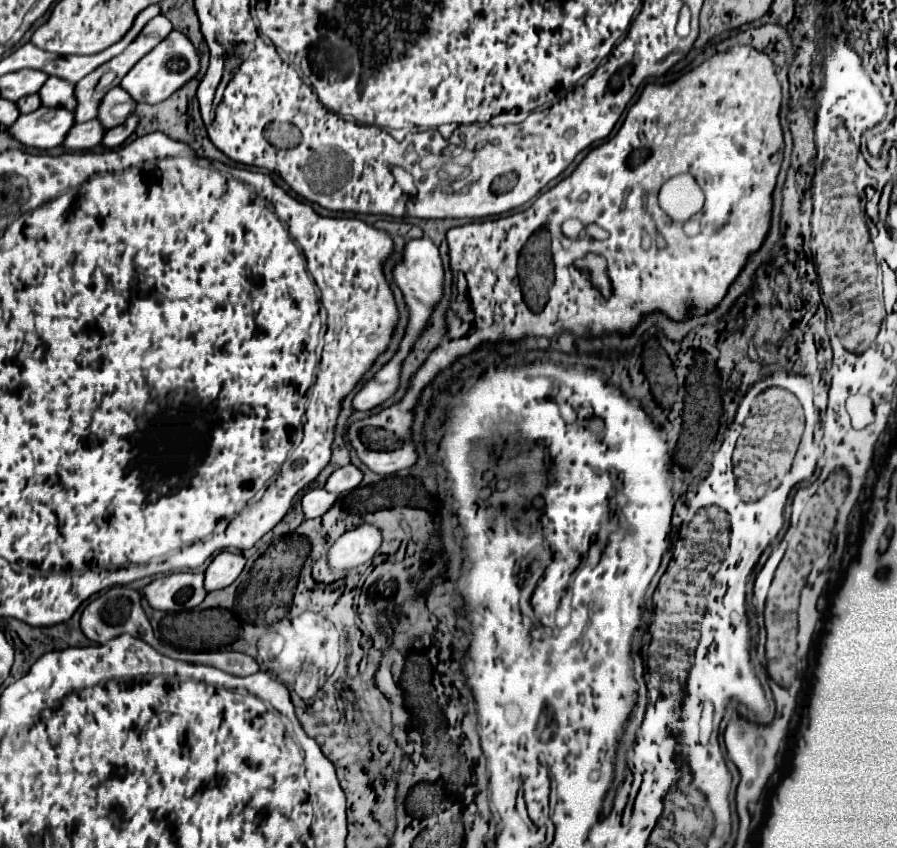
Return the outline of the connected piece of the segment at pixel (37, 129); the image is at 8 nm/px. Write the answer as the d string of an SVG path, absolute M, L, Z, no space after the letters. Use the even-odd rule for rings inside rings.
M38 108L36 112L22 114L12 126L10 134L24 146L50 150L62 146L66 134L74 126L74 112L66 108Z

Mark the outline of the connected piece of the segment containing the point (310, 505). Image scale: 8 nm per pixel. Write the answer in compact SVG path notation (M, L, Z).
M314 488L304 494L302 510L304 510L306 518L320 518L336 504L336 500L338 500L338 494L328 492L324 488Z

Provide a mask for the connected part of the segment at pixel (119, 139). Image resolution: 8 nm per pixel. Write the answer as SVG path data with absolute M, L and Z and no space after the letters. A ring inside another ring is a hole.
M132 114L132 116L128 116L128 120L126 120L122 126L116 126L116 128L106 130L102 144L104 144L106 148L116 148L116 146L120 146L120 144L136 130L136 126L138 126L138 116Z

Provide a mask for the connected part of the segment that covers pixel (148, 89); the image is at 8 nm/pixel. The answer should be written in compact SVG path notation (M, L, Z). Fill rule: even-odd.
M172 30L168 38L164 38L152 52L148 52L122 80L122 88L130 92L136 102L160 104L170 98L176 90L180 90L186 82L190 82L200 70L200 56L194 44L178 30Z

